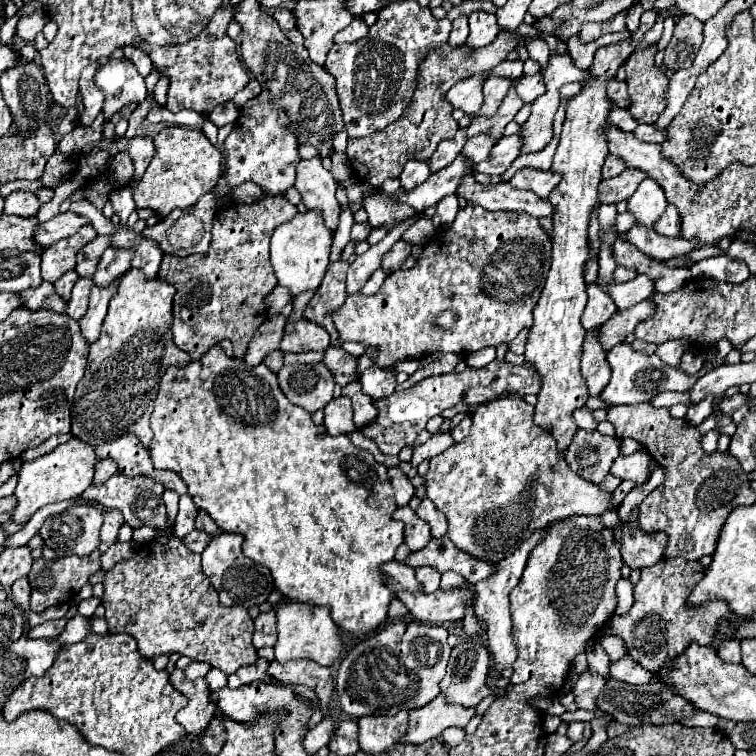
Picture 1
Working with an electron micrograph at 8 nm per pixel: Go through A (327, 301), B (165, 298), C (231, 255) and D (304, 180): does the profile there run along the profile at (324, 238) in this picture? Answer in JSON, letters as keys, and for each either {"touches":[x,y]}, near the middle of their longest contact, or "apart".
{"A":{"touches":[323,276]},"B":"apart","C":{"touches":[269,247]},"D":{"touches":[322,219]}}

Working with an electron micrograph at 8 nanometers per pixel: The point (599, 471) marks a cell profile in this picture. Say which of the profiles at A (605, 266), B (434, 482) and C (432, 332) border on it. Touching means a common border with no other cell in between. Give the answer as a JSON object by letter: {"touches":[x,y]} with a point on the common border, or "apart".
{"A":"apart","B":{"touches":[576,472]},"C":"apart"}

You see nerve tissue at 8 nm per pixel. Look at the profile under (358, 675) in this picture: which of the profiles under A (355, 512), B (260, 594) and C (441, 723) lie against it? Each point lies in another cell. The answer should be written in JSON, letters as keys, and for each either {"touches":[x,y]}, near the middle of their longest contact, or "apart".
{"A":{"touches":[374,631]},"B":"apart","C":{"touches":[425,704]}}

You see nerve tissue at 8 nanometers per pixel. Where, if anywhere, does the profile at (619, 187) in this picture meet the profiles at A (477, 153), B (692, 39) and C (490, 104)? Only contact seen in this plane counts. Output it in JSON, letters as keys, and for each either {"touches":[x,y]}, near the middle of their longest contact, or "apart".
{"A":"apart","B":"apart","C":"apart"}

